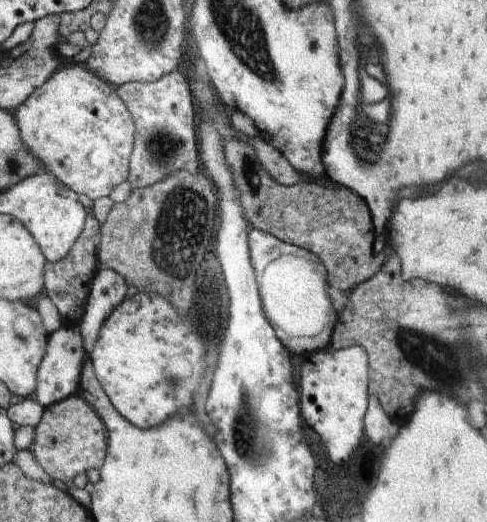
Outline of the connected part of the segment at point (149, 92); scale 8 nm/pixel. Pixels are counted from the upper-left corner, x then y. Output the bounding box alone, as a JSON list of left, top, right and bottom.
[117,73,199,189]

